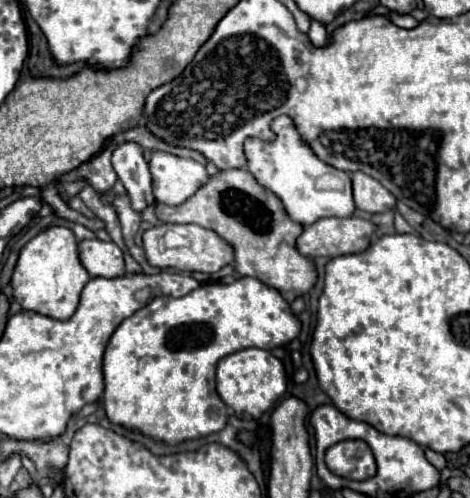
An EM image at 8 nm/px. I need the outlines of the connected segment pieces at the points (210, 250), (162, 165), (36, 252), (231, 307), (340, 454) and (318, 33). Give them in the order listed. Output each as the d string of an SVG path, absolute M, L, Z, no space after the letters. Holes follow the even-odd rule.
M161 224L155 228L149 228L143 232L143 250L145 250L145 258L151 266L155 268L175 268L179 272L205 272L205 274L213 274L217 270L221 270L223 266L233 262L233 248L219 238L215 232L195 226L195 224L185 224L185 226L175 226L175 224ZM167 230L175 230L177 234L185 236L189 240L189 246L185 248L167 248L167 250L159 250L159 240L163 238L163 234Z
M153 152L149 170L153 176L155 200L169 206L181 204L209 180L209 174L201 162L179 158L169 152Z
M51 226L31 238L19 252L17 266L13 270L11 288L13 298L23 310L31 310L55 320L69 320L79 304L79 294L89 282L89 272L79 260L79 246L73 230L65 226Z
M239 278L233 284L207 282L181 298L157 296L145 308L125 318L109 338L103 354L105 414L109 422L127 430L137 430L163 444L181 444L219 432L227 424L227 406L219 400L215 390L217 362L223 356L249 346L263 350L285 346L297 338L299 330L301 324L297 316L291 314L287 300L257 278Z
M347 440L330 447L325 454L328 468L336 475L363 481L375 474L375 458L363 440Z
M315 20L311 22L311 30L309 30L309 40L319 48L327 44L327 30L323 28L323 24L315 24Z

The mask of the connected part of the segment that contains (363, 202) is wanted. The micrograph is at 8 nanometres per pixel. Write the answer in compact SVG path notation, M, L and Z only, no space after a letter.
M351 172L351 180L353 180L353 200L355 206L359 210L365 212L387 212L391 208L395 208L395 196L375 178L371 178L365 172Z

